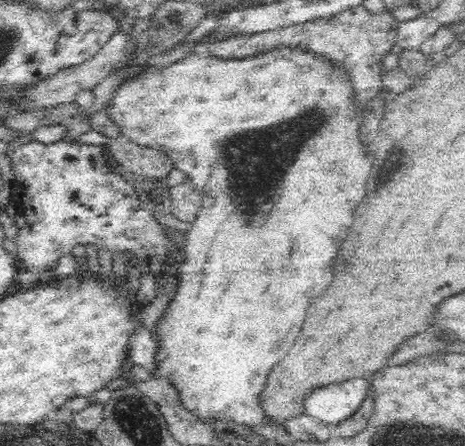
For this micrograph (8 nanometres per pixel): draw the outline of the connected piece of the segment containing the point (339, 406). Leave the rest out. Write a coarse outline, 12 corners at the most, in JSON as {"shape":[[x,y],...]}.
{"shape":[[369,378],[313,391],[305,414],[329,425],[359,411]]}

